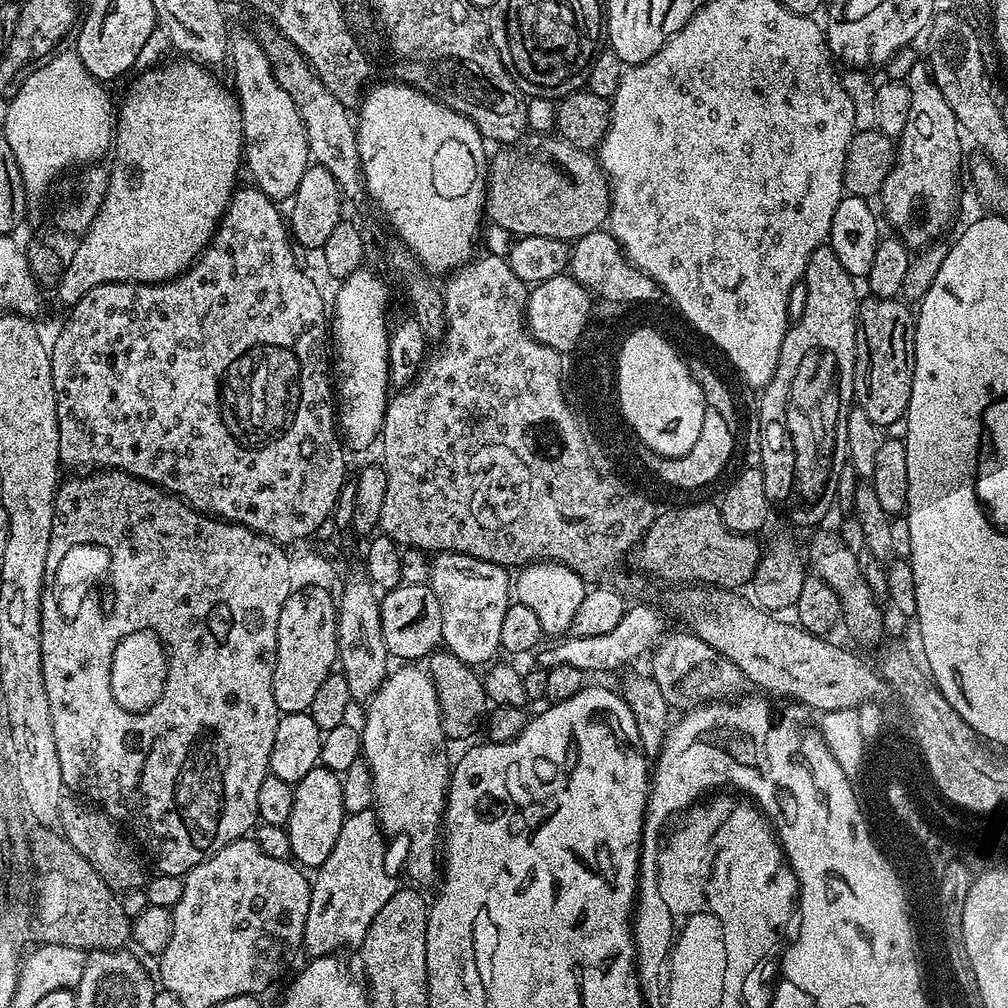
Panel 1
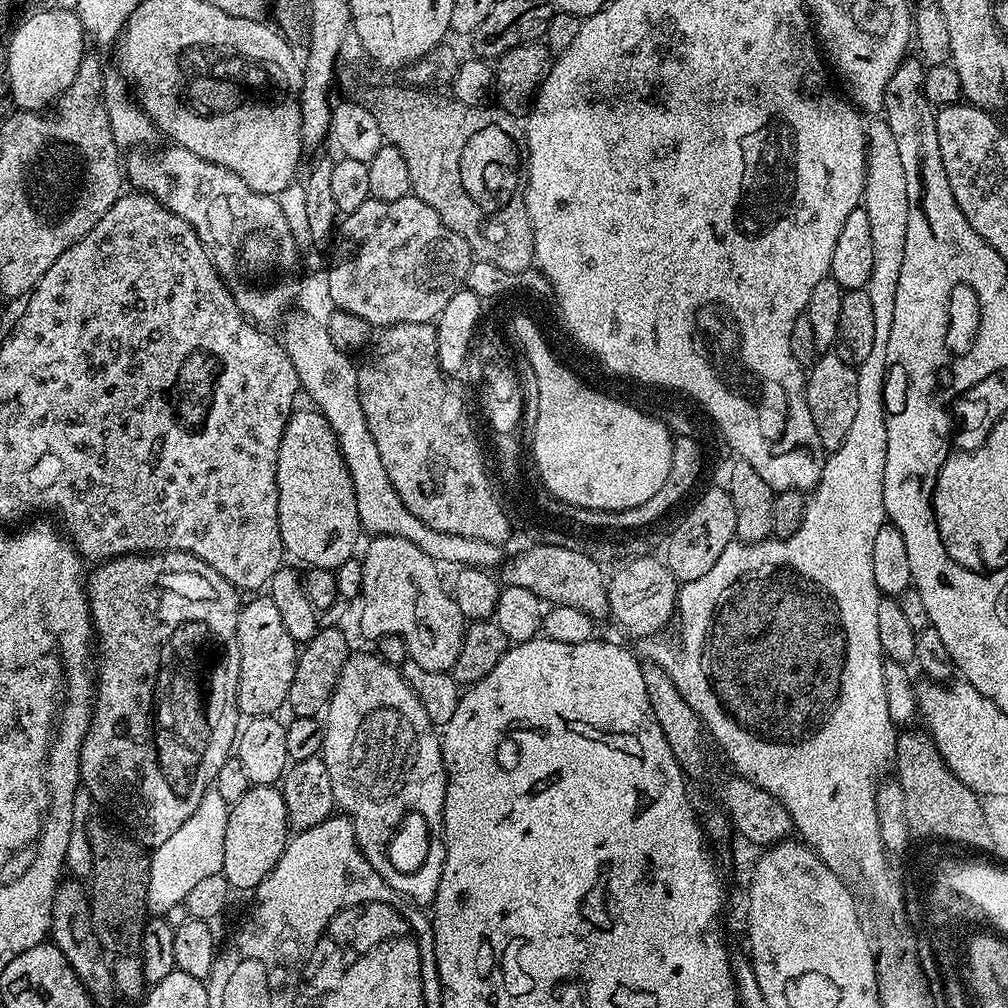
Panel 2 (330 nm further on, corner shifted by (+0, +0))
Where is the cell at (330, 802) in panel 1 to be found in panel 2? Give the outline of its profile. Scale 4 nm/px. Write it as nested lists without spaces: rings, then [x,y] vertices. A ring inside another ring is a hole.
[[[253,784],[243,798],[228,809],[226,822],[226,846],[219,849],[219,867],[233,890],[255,888],[265,880],[268,871],[276,865],[284,847],[290,839],[290,829],[286,818],[286,802],[279,787]]]

